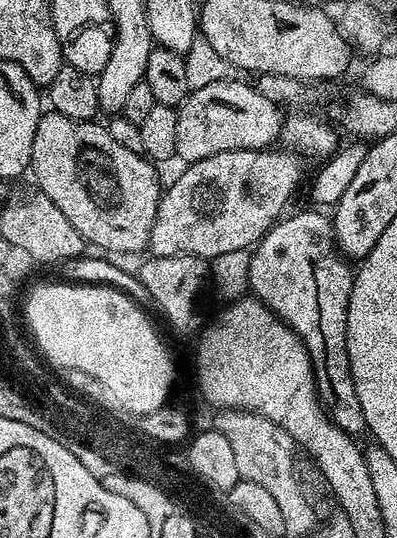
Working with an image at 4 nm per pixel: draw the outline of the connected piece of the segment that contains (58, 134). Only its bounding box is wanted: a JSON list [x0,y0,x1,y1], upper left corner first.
[29,113,164,255]

